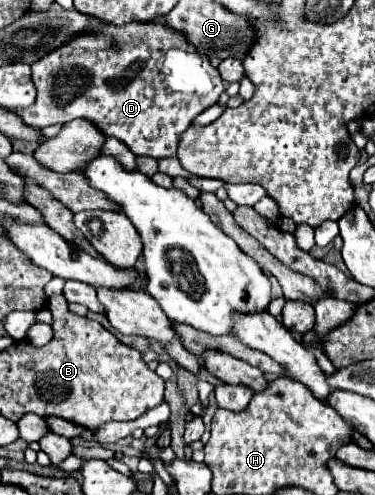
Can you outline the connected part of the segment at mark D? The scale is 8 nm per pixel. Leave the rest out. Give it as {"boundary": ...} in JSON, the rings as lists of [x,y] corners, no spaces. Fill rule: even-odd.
{"boundary":[[[96,17],[90,23],[96,25],[92,31],[88,29],[72,37],[30,65],[38,97],[34,105],[16,113],[38,129],[80,117],[90,119],[104,135],[124,141],[134,155],[176,157],[180,135],[198,113],[218,103],[218,97],[224,93],[218,69],[212,67],[208,55],[198,53],[186,41],[182,31],[174,31],[166,23],[132,21],[114,27]],[[174,47],[184,49],[186,55],[200,55],[200,69],[194,67],[194,83],[184,79],[180,85],[186,91],[172,91],[164,85],[164,59]]]}

